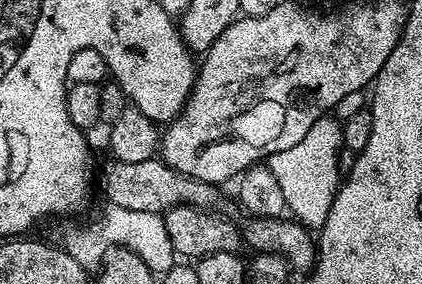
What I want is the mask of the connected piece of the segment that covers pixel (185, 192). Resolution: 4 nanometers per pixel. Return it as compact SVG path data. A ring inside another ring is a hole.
M150 157L145 163L121 163L107 159L103 165L103 174L98 174L97 181L103 184L103 193L108 202L117 207L125 207L125 211L149 211L150 213L166 213L168 209L178 205L193 205L196 209L208 211L216 208L219 201L220 186L210 185L204 181L195 181L189 175L181 175L166 165L162 159Z

